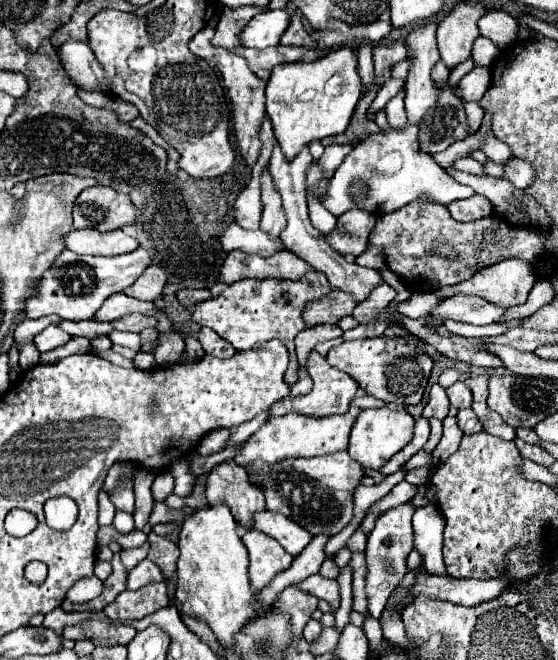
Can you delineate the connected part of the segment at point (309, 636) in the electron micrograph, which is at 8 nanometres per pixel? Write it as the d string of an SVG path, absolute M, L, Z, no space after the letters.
M310 621L308 623L308 627L304 627L304 639L308 641L308 643L312 643L312 641L316 641L316 637L320 637L320 631L322 631L324 627L322 627L322 623L320 621Z

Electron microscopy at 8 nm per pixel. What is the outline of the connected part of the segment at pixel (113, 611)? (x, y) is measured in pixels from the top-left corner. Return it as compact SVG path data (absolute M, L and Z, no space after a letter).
M150 583L142 589L136 591L122 591L106 609L104 613L112 619L112 621L136 621L136 619L144 619L146 615L166 607L170 603L168 599L168 591L166 591L166 583Z

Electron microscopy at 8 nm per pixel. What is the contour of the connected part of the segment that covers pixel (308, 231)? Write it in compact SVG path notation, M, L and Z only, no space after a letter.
M276 147L276 151L272 151L272 159L270 159L270 175L274 179L276 191L282 197L282 207L286 213L286 227L280 233L280 239L284 239L284 243L288 243L288 249L292 253L296 253L298 257L302 257L304 261L308 261L316 271L322 271L328 281L332 283L332 289L344 289L344 291L352 291L352 295L356 295L356 299L364 301L368 297L368 293L382 283L382 277L376 269L368 269L368 267L360 267L356 263L346 263L342 255L338 255L332 247L328 247L324 235L310 223L308 219L308 203L306 203L306 191L304 191L304 183L306 183L306 171L312 165L312 155L308 151L308 147L304 147L304 151L292 161L288 163L282 155L282 151Z

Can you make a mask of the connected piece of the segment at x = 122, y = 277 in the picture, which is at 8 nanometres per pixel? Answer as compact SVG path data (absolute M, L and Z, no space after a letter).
M142 247L128 255L118 255L118 257L90 257L90 255L78 255L70 249L64 249L62 255L52 265L52 271L48 271L48 275L44 275L44 279L40 281L38 295L28 299L26 315L30 319L38 319L56 313L62 319L70 319L70 321L92 319L94 313L102 307L102 303L110 295L132 287L134 281L150 265L152 265L152 257Z

